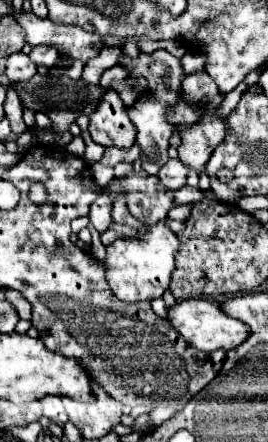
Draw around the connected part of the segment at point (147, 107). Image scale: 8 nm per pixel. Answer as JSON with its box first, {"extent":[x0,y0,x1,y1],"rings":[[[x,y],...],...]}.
{"extent":[126,81,178,175],"rings":[[[148,81],[148,89],[130,105],[126,107],[130,121],[136,125],[138,135],[136,135],[136,145],[142,151],[142,169],[148,175],[156,175],[160,167],[170,159],[168,149],[170,149],[170,137],[174,133],[174,127],[168,123],[168,117],[172,113],[172,105],[178,99],[178,89],[168,89],[168,85],[158,85],[156,81]]]}

